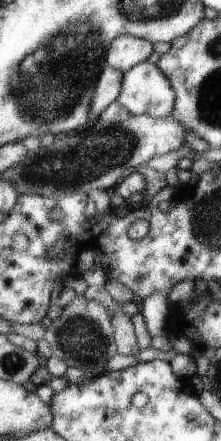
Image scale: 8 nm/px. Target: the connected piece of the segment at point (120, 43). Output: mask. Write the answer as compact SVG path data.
M122 35L111 43L107 64L123 73L141 64L152 54L152 42L134 35Z

